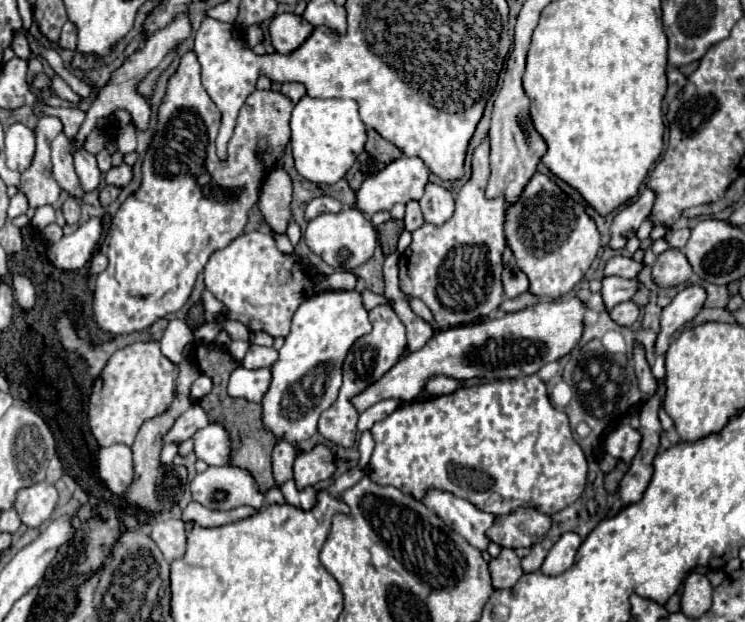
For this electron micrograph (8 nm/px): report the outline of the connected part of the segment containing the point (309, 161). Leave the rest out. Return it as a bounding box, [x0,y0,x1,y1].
[291,96,367,184]

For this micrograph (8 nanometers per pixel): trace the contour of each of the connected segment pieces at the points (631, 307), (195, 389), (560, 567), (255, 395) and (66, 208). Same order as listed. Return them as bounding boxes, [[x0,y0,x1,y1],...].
[[609,300,639,328],[191,374,213,402],[541,532,581,576],[227,366,271,402],[63,196,81,224]]

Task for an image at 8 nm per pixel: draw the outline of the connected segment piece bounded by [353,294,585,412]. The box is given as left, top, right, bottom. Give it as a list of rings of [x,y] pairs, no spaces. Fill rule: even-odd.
[[[567,294],[557,302],[537,302],[519,312],[487,318],[487,322],[475,322],[439,330],[421,350],[405,354],[383,380],[371,384],[367,392],[355,396],[353,404],[357,412],[367,410],[385,398],[401,402],[413,402],[433,376],[449,376],[453,380],[501,380],[517,378],[539,372],[545,364],[555,362],[569,354],[583,334],[583,302],[575,294]]]

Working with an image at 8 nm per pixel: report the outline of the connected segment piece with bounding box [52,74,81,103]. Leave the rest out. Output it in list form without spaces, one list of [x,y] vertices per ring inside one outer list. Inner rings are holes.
[[[55,74],[52,79],[52,88],[56,95],[64,100],[72,103],[78,103],[81,100],[81,97],[73,92],[73,90],[57,74]]]

